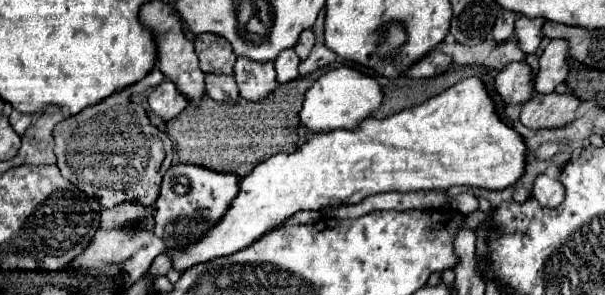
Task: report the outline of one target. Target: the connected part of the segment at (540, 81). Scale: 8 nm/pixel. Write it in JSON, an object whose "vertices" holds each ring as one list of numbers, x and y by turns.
{"vertices":[[561,39,551,41,539,57,539,73,535,77,535,91,539,95,551,93,567,77,567,43]]}

